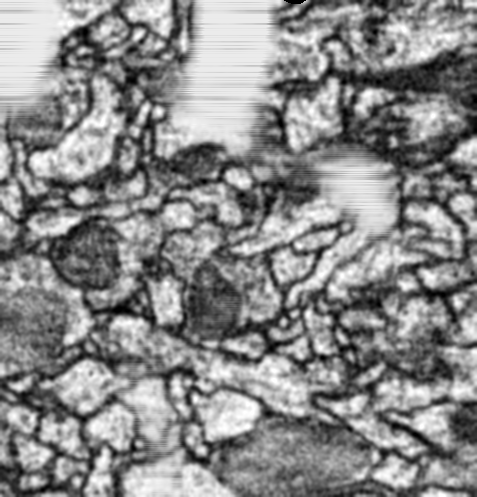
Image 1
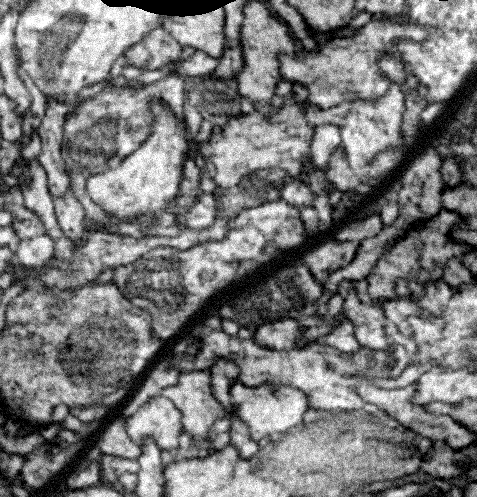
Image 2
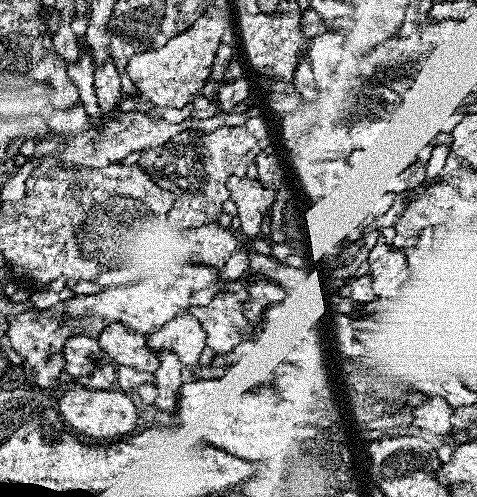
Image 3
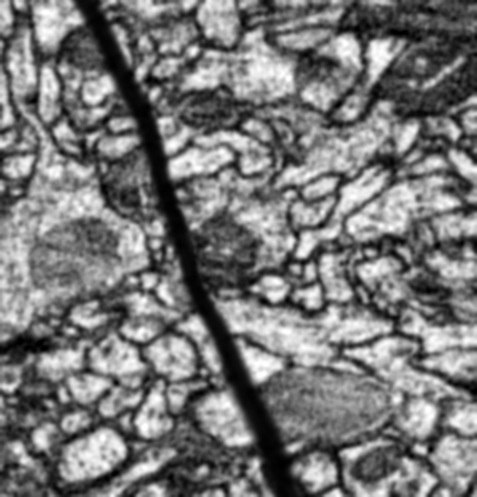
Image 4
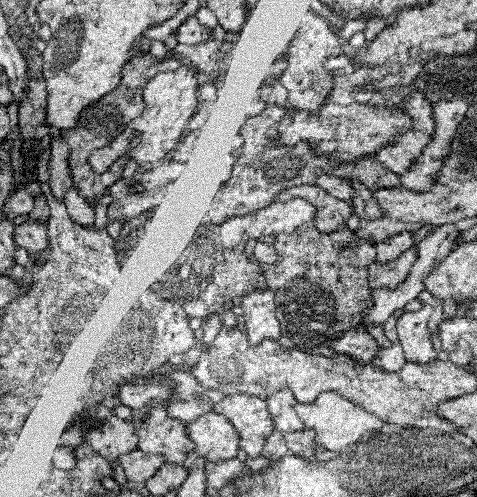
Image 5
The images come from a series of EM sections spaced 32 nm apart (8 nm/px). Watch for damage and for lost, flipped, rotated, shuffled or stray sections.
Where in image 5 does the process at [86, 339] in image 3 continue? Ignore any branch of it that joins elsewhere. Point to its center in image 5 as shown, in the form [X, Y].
[138, 468]

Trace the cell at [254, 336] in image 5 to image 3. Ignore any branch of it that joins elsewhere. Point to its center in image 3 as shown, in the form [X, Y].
[255, 204]

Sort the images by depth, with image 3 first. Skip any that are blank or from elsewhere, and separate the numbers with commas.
3, 2, 1, 4, 5

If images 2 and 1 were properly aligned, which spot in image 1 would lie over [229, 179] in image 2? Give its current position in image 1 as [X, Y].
[166, 155]

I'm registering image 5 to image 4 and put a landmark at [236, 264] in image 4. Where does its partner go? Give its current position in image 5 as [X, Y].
[318, 324]

